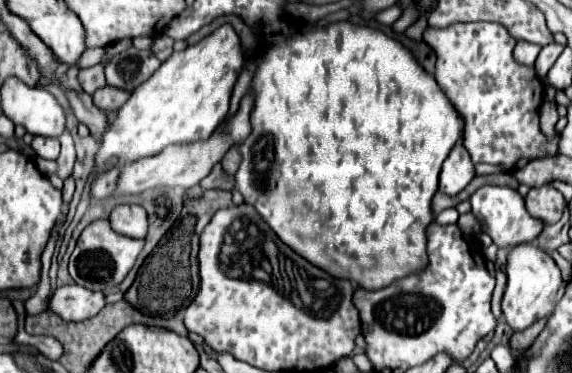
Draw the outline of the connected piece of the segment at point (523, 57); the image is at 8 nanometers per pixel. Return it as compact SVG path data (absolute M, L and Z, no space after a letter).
M517 42L517 46L515 46L515 60L519 60L519 62L523 62L523 64L533 66L533 62L535 62L535 58L537 58L539 50L541 50L541 48L539 48L539 46L535 46L535 44Z

